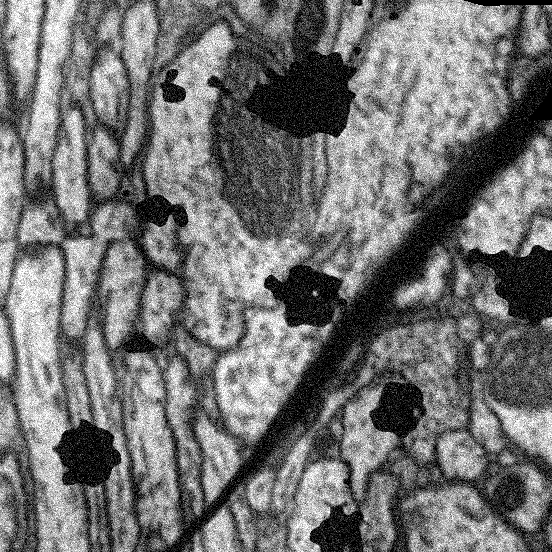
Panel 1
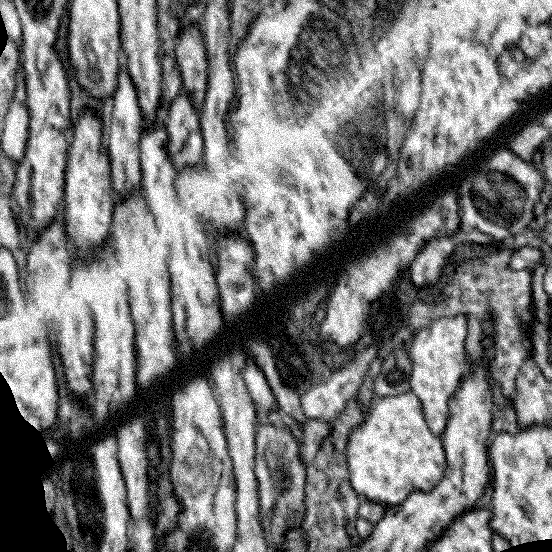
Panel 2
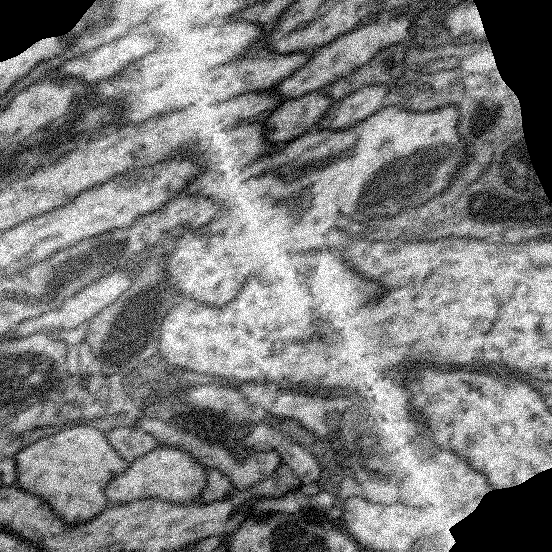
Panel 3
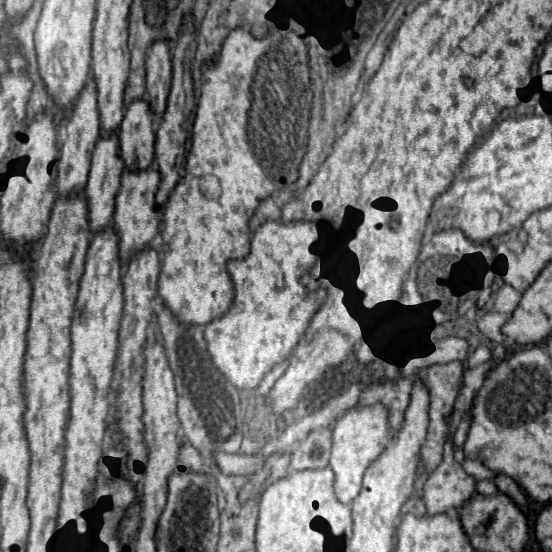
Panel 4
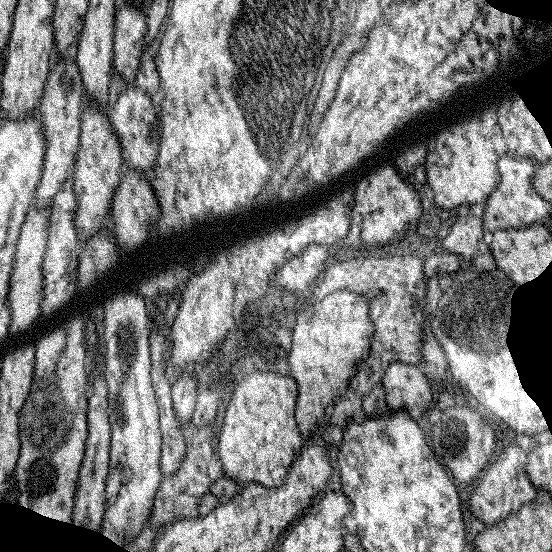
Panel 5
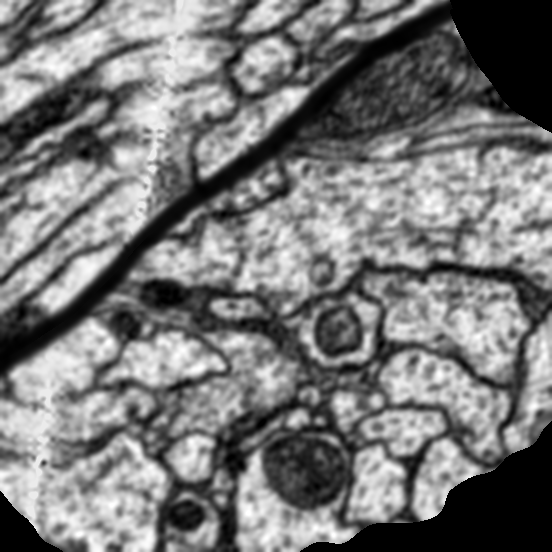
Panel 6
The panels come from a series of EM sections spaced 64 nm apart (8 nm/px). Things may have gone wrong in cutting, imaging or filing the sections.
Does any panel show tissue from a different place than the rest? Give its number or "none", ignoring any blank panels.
none

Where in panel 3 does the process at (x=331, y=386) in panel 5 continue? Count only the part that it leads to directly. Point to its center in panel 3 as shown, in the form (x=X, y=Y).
(x=175, y=476)

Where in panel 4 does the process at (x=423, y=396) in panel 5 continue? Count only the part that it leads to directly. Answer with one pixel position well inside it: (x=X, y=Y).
(x=448, y=486)

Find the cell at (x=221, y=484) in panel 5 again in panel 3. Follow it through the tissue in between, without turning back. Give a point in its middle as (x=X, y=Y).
(x=6, y=467)

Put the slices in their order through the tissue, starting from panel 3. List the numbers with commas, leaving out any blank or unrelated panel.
3, 4, 2, 6, 1, 5

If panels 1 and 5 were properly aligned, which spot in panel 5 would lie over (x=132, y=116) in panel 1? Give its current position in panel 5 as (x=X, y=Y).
(x=155, y=7)

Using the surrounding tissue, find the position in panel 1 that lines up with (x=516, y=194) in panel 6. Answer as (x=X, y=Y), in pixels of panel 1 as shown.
(x=396, y=89)

